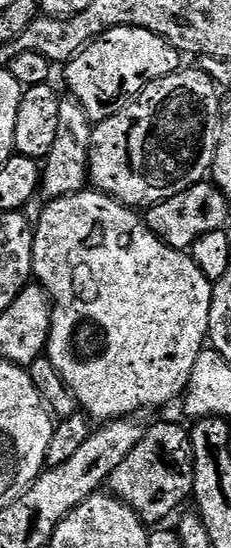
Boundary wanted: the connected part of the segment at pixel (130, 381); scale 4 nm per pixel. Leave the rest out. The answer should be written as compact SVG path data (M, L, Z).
M82 191L72 193L70 197L60 197L46 204L41 218L35 221L33 231L33 277L36 284L40 285L49 294L53 310L53 326L49 332L47 356L49 362L63 375L67 387L75 395L78 406L94 422L104 423L116 421L118 417L132 417L140 414L140 409L157 409L168 401L173 401L184 394L191 379L191 367L195 367L195 359L199 359L201 350L206 348L209 336L209 312L213 298L214 282L199 271L188 252L173 249L167 243L160 241L145 224L142 214L136 208L123 205L113 197L100 191Z

